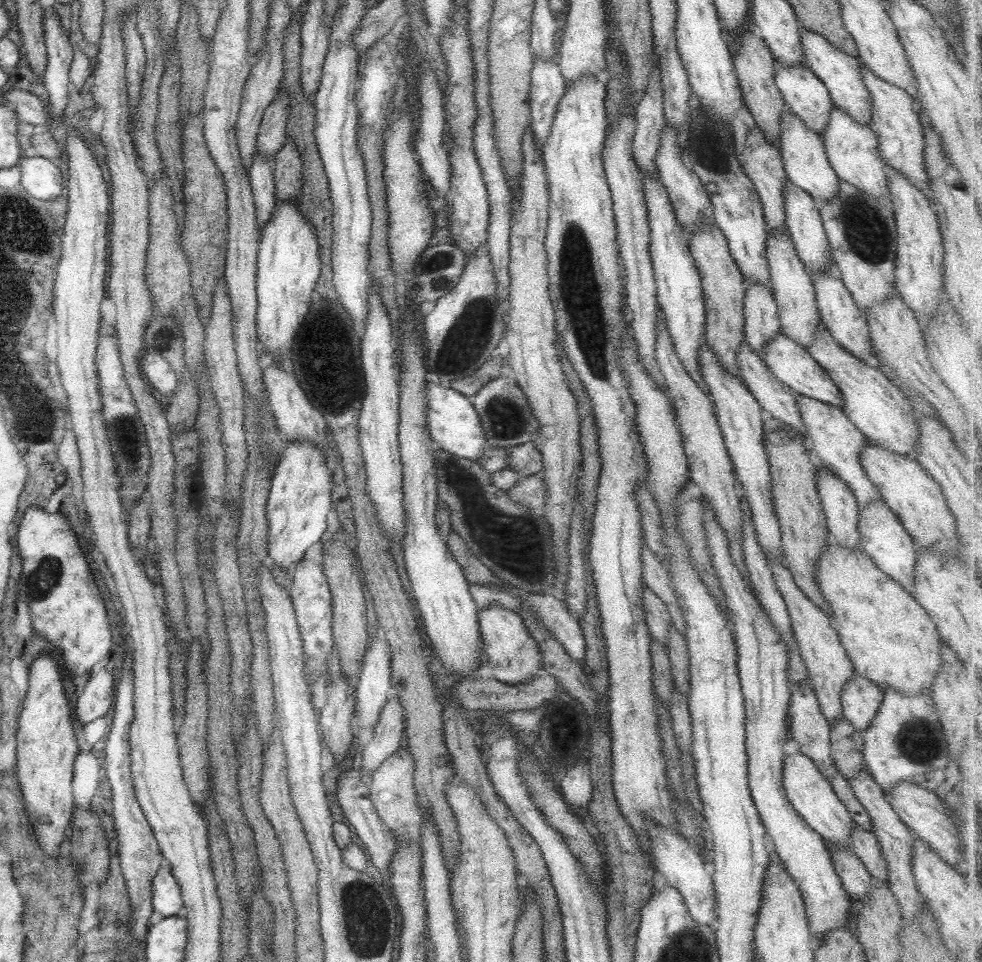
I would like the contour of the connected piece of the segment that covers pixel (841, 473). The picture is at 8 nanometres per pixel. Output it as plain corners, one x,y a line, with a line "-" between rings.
794,395
794,397
803,429
805,429
805,437
809,439
811,444
811,451
817,456
820,464
826,466
835,478
845,482
845,486
851,490
851,494
855,497
857,508
881,499
877,489
865,477
860,463
861,450
865,448
865,442
867,442
865,436
857,431
857,428
851,424
845,417
845,413
839,408
806,396

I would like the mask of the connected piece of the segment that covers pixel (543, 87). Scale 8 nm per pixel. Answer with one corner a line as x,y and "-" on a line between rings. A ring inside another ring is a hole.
535,59
530,71
530,86
528,91
528,105
530,123
528,128
533,138
540,144
546,141
556,104
564,93
563,78
555,59

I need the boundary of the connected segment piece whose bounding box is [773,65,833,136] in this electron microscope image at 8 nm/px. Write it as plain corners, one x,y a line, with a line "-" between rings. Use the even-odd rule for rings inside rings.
776,66
773,81
785,108
822,136
822,128
833,106
826,86
805,66

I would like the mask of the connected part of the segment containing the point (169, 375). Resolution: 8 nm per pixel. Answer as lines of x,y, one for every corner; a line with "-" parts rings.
146,350
139,359
139,366
143,378
159,392
159,394
170,395
176,386
176,374
160,354
155,351

